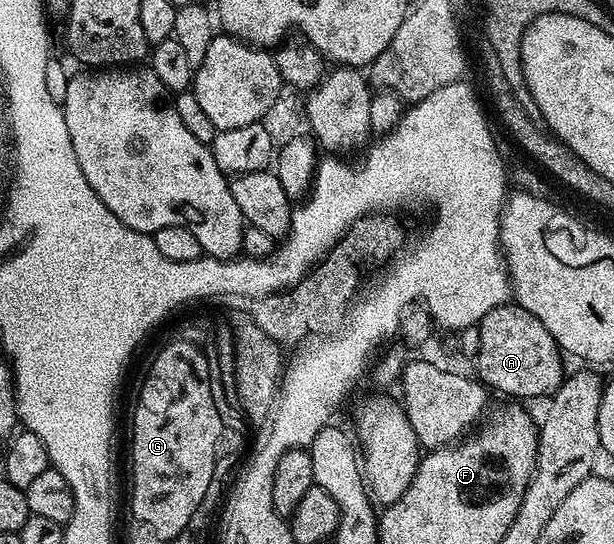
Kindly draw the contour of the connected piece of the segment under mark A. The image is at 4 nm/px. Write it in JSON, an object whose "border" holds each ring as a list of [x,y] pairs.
{"border":[[[515,303],[499,305],[494,307],[494,311],[486,311],[486,315],[482,315],[474,360],[475,376],[489,390],[497,389],[498,392],[505,393],[508,396],[505,398],[508,399],[547,398],[556,392],[566,376],[565,358],[554,335],[550,335],[550,331],[546,331],[546,327],[542,327],[542,322],[534,319],[530,311]]]}

